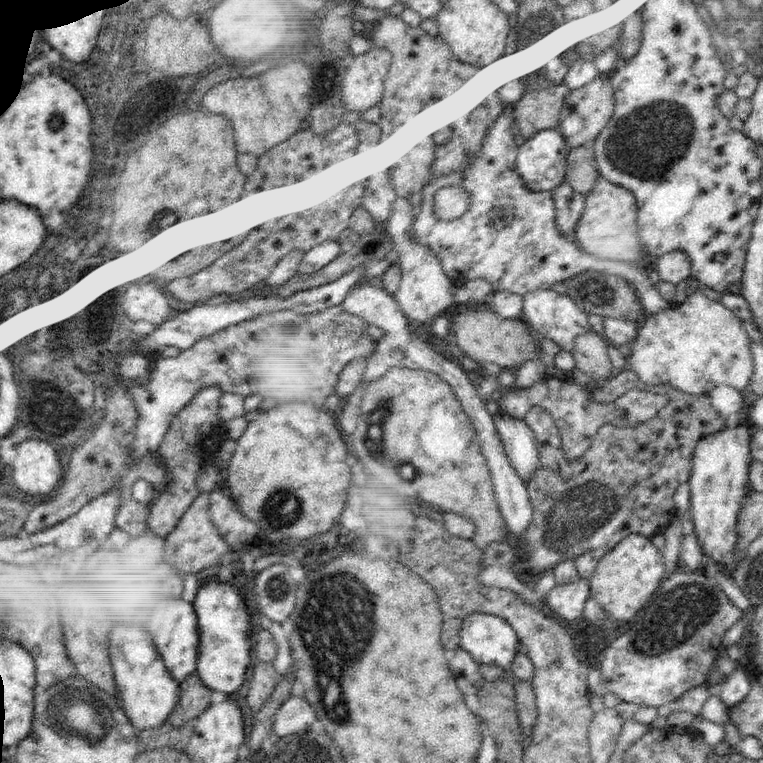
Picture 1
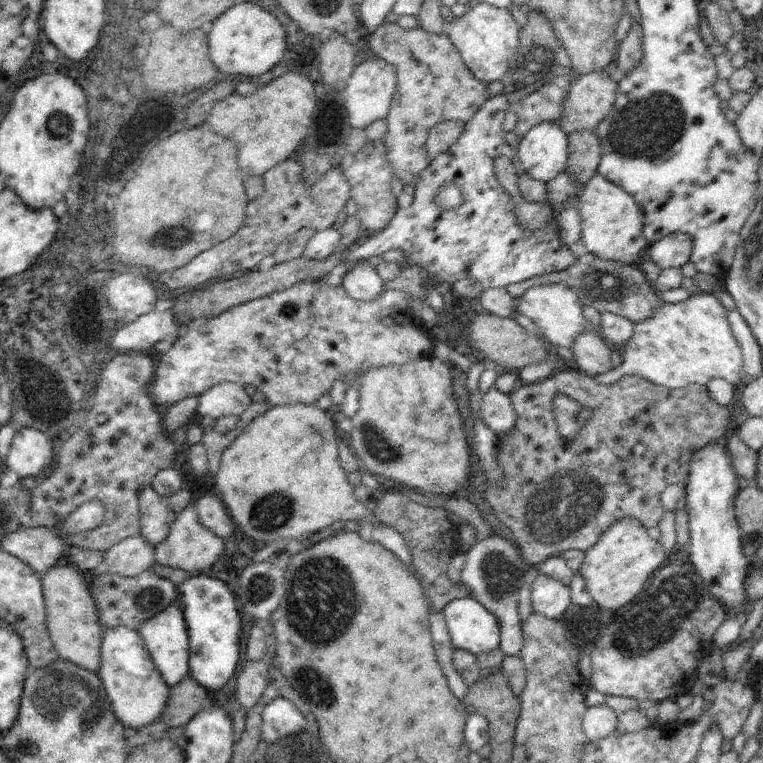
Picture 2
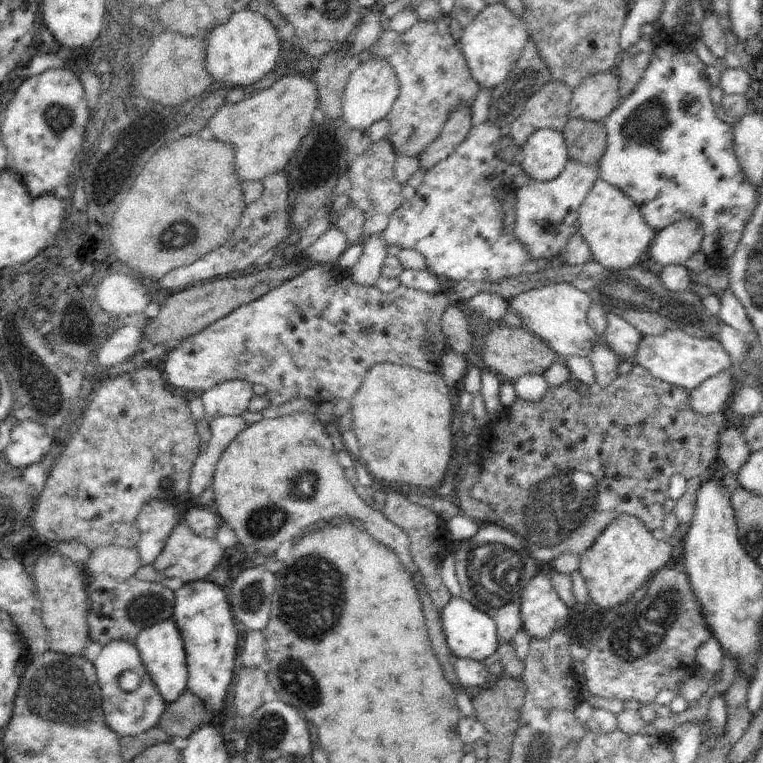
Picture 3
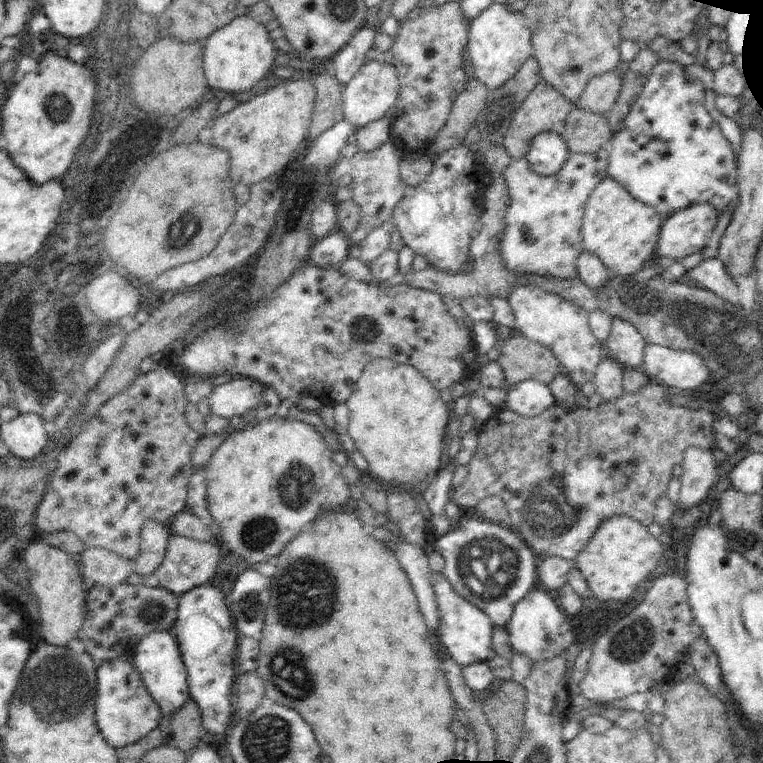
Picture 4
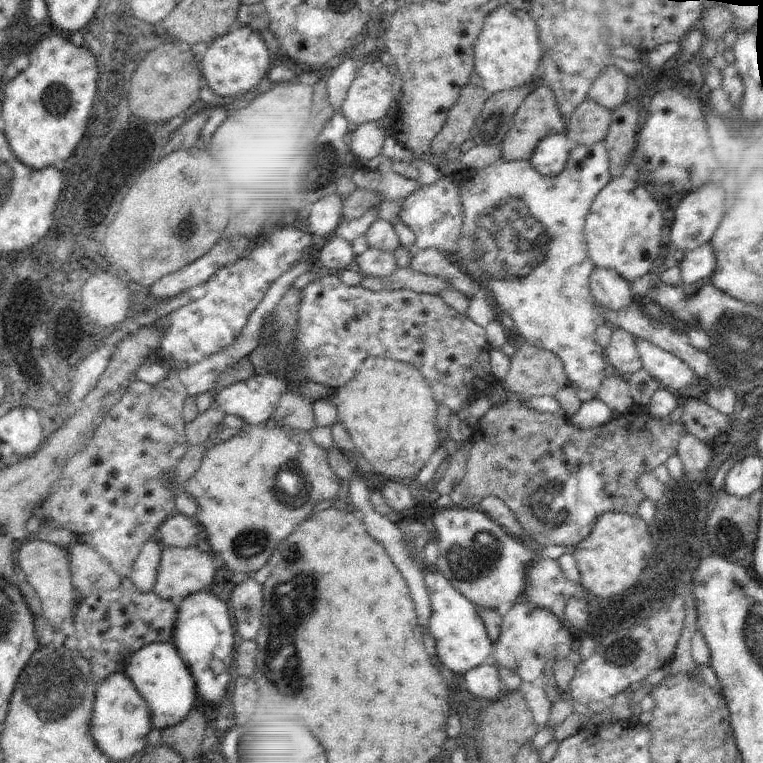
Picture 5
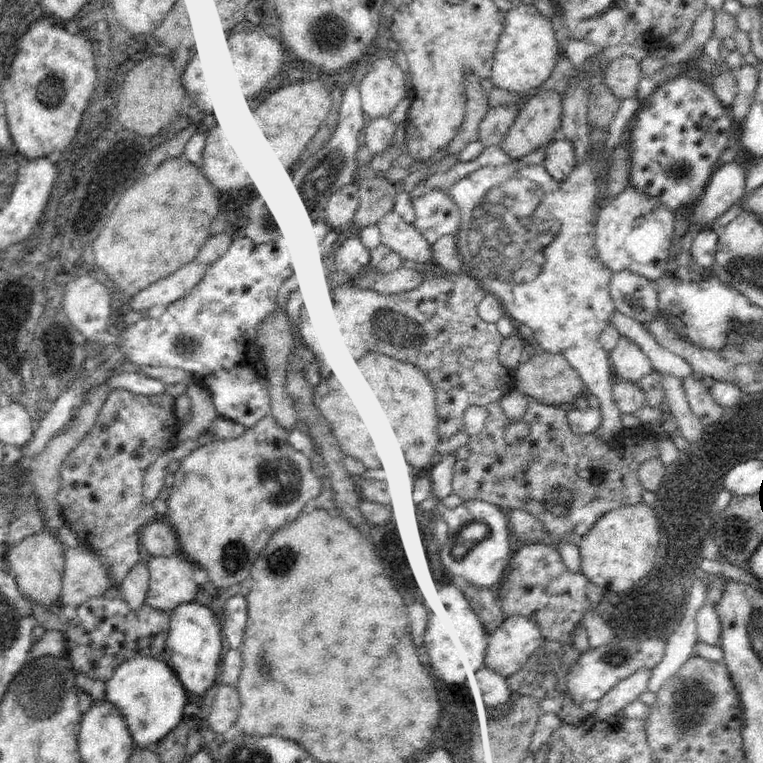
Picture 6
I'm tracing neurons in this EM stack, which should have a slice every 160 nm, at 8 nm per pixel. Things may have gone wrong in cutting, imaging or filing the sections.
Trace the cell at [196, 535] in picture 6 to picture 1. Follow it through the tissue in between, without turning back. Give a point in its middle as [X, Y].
[289, 477]

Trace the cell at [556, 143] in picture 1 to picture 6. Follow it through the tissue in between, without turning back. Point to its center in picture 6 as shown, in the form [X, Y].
[559, 161]

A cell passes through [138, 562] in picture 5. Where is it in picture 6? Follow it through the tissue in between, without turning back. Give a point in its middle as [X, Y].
[135, 589]

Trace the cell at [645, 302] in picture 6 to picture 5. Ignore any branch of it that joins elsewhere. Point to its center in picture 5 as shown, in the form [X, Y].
[611, 290]

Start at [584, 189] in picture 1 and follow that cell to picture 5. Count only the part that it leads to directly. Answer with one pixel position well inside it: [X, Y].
[589, 124]

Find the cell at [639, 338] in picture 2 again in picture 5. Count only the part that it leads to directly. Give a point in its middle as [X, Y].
[674, 375]

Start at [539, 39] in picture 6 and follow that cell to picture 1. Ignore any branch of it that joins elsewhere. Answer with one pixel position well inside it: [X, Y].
[478, 30]

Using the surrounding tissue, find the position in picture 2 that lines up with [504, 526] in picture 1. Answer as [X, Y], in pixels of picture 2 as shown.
[494, 508]

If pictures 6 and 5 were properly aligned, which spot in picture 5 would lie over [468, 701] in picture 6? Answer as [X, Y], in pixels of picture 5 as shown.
[470, 700]

